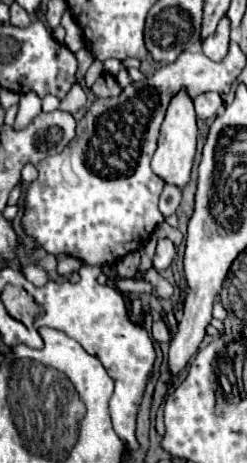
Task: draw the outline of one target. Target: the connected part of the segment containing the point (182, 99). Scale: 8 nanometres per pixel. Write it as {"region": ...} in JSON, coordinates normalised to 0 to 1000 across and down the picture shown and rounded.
{"region":[[[729,192],[696,214],[672,235],[672,253],[648,274],[648,296],[640,296],[640,322],[615,343],[615,365],[632,378],[648,378],[672,395],[721,400],[729,408],[761,395],[769,369],[777,369],[777,348],[794,330],[794,300],[802,300],[802,279],[794,279],[794,244],[777,227],[777,210],[753,201],[753,192]]]}

